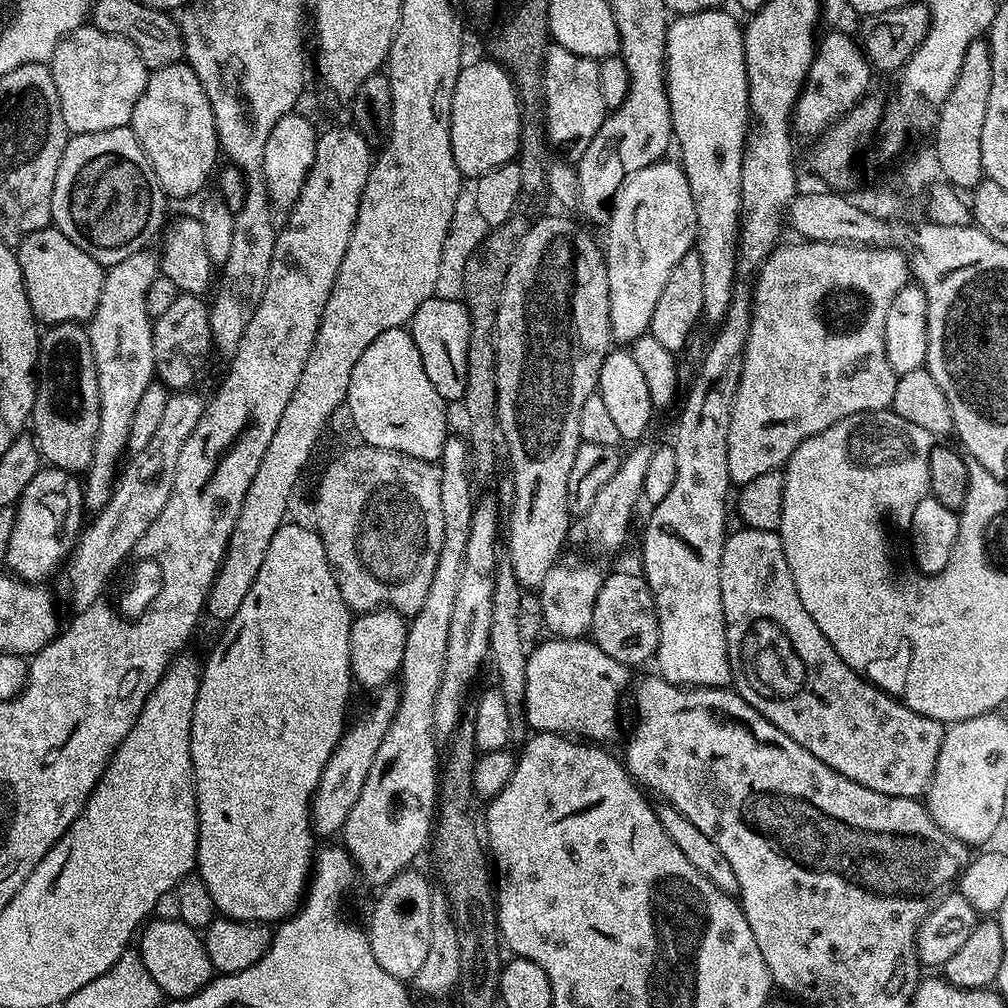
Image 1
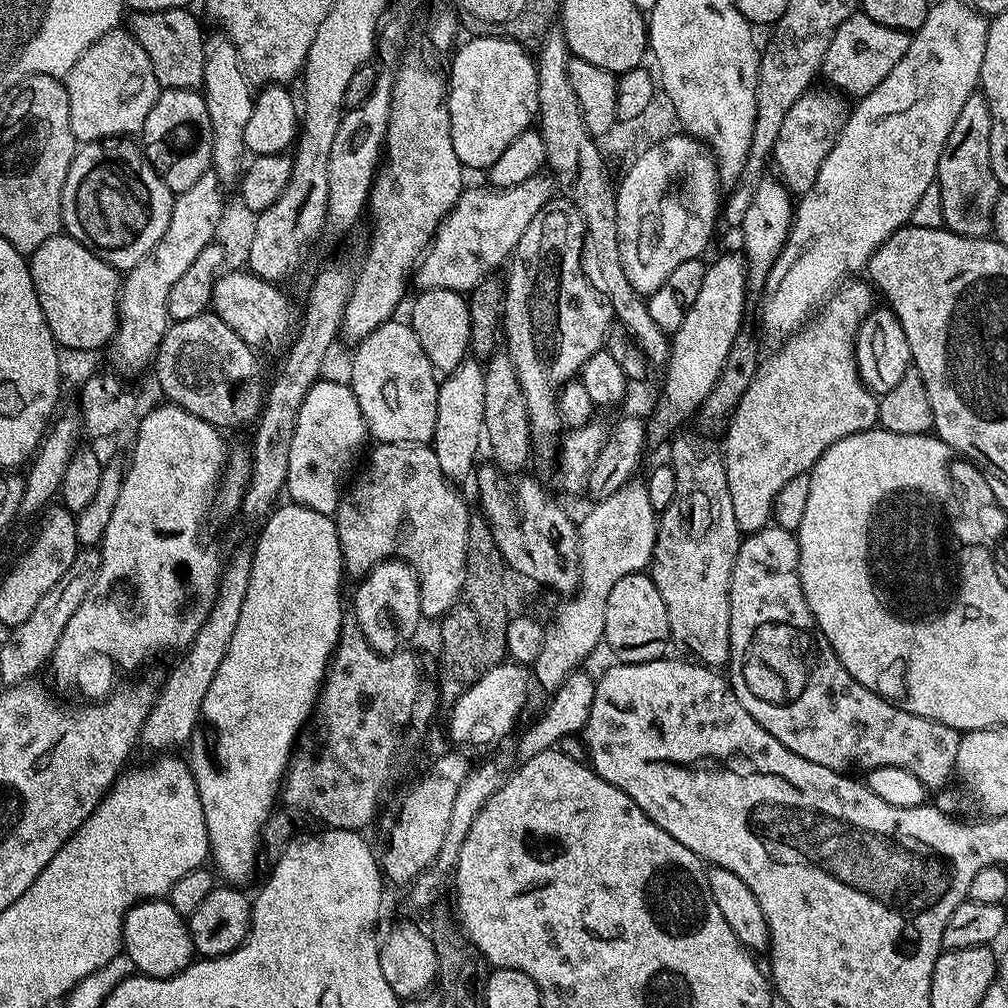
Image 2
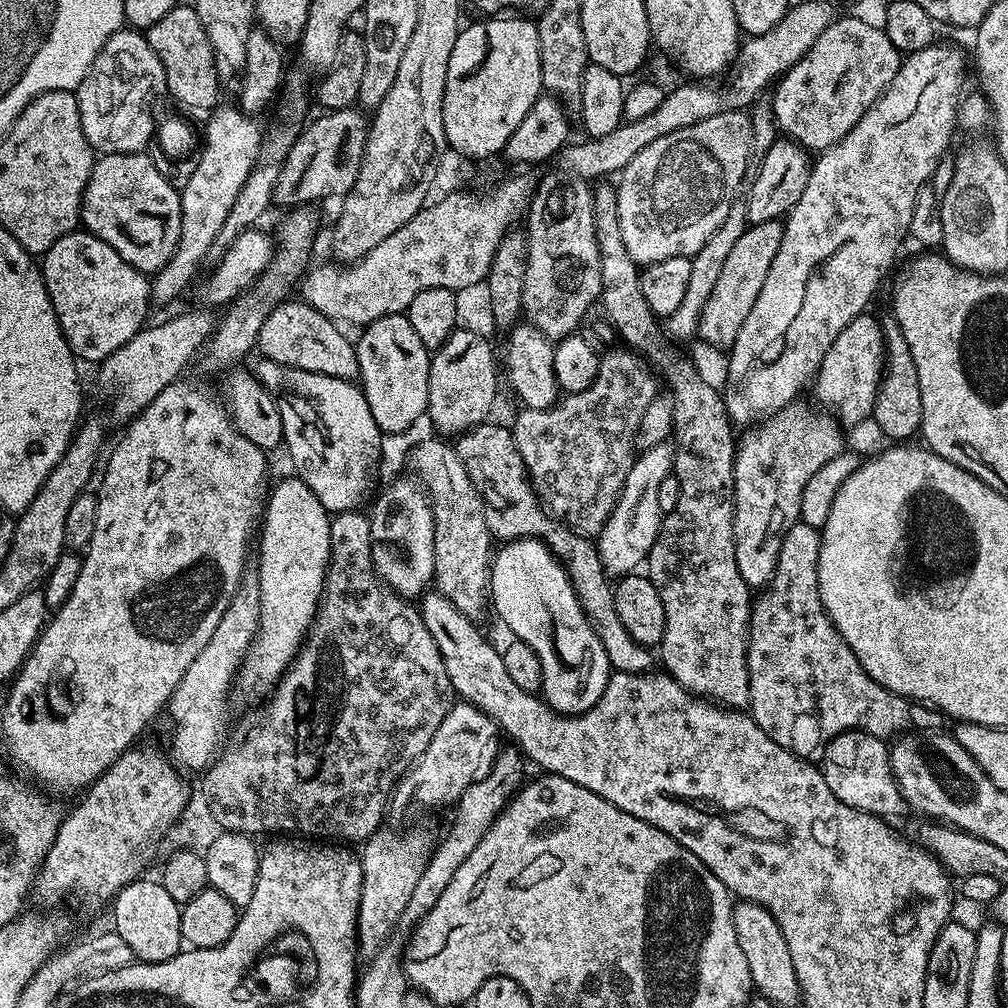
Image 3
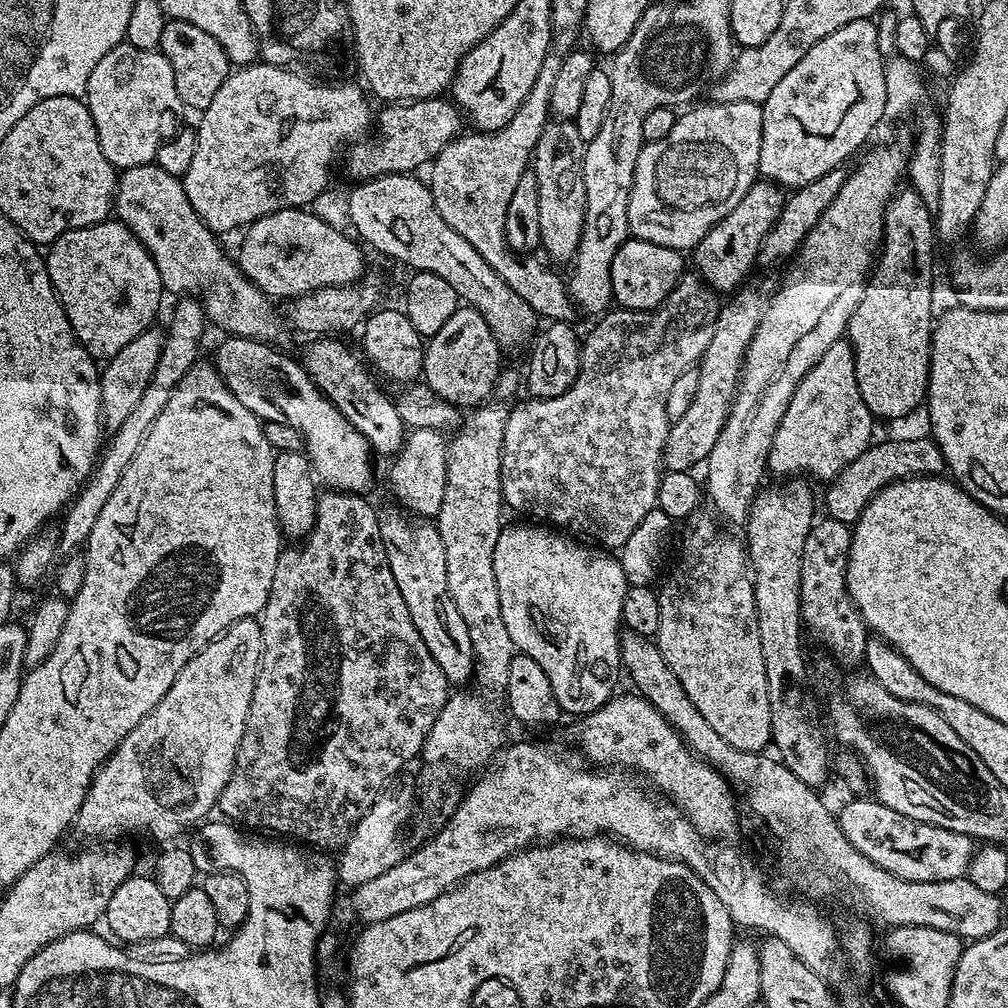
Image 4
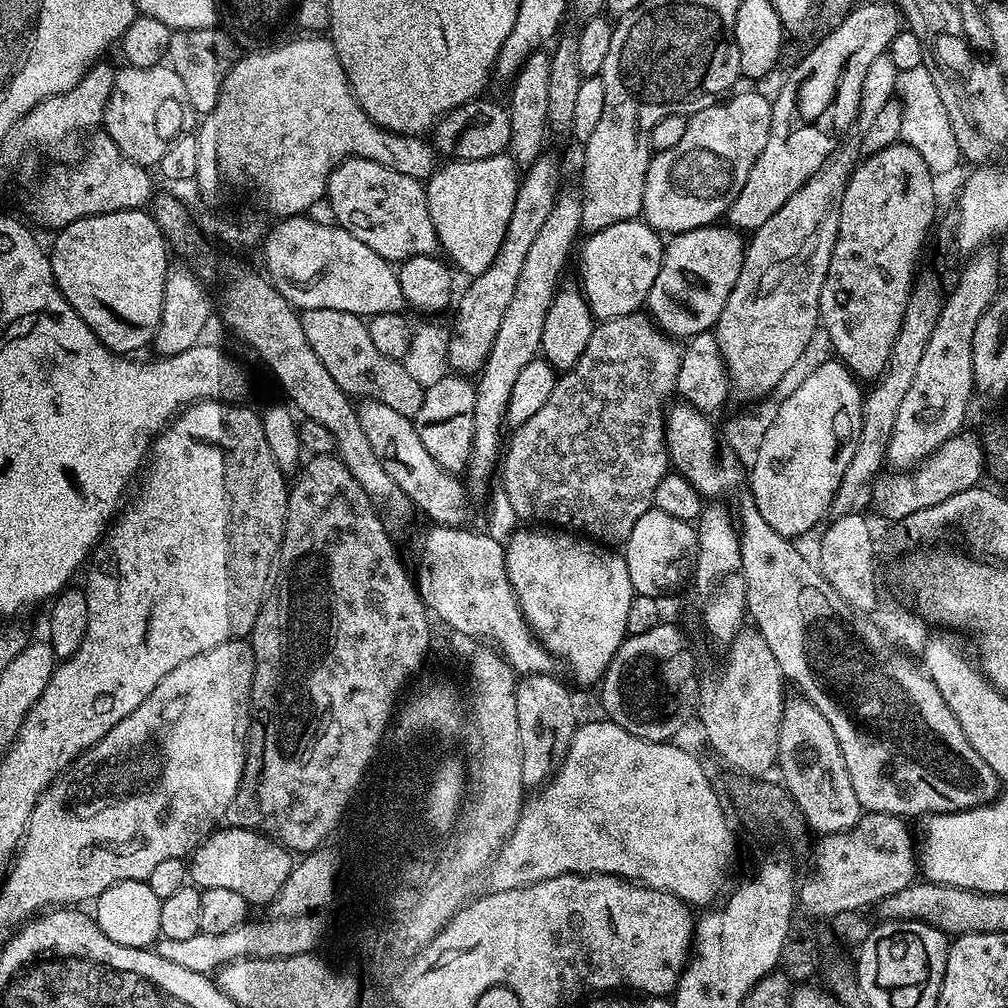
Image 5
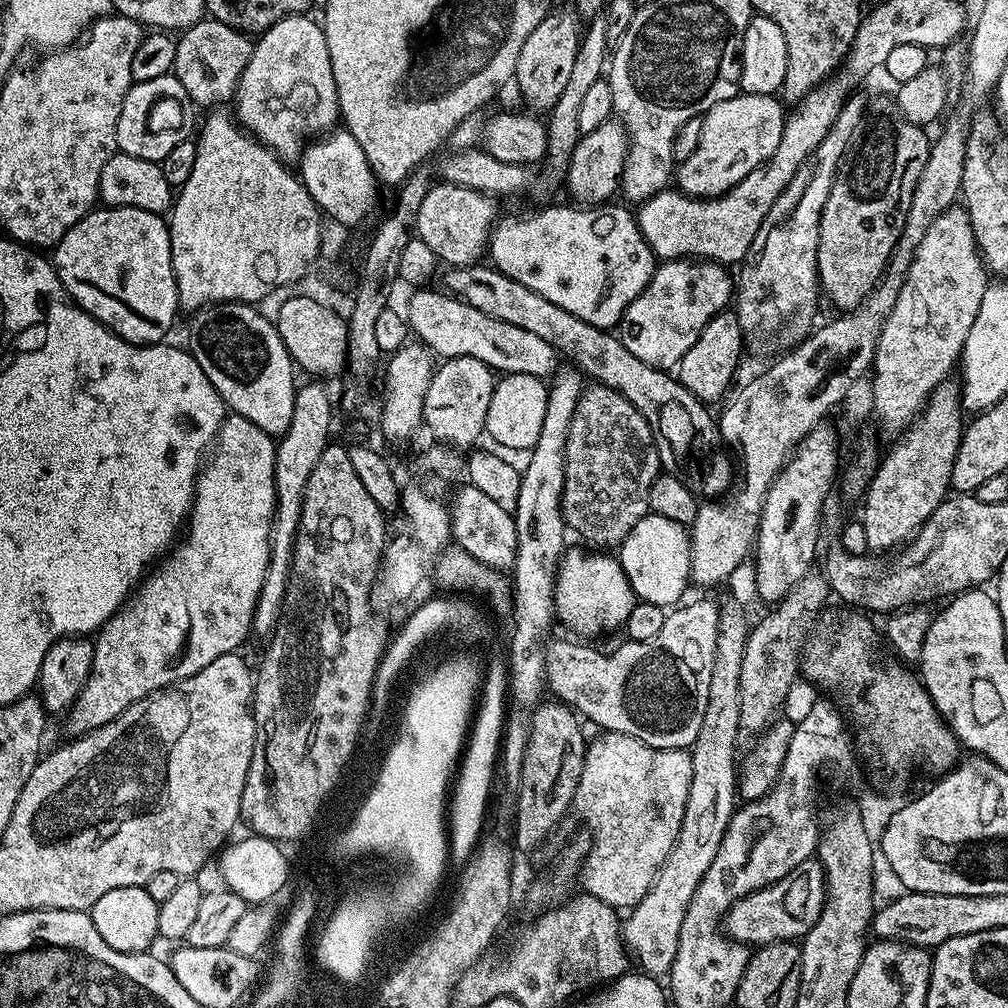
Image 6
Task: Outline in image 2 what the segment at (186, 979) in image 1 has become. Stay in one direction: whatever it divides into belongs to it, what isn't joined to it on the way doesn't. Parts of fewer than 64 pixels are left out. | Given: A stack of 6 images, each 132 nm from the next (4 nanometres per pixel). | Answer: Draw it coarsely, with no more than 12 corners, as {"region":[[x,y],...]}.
{"region":[[164,898],[124,919],[122,948],[160,980],[194,960],[187,919]]}

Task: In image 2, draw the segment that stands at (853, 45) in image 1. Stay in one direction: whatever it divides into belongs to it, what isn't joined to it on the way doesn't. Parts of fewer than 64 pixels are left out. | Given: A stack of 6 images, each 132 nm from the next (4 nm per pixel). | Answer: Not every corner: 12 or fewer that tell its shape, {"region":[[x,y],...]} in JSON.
{"region":[[841,93],[790,106],[771,163],[789,193],[814,186],[848,120]]}

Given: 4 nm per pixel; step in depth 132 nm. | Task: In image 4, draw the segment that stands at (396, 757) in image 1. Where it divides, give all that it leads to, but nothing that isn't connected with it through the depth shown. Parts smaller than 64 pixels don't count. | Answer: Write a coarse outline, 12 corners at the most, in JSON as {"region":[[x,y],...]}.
{"region":[[450,314],[427,341],[422,380],[461,410],[502,371],[482,314]]}

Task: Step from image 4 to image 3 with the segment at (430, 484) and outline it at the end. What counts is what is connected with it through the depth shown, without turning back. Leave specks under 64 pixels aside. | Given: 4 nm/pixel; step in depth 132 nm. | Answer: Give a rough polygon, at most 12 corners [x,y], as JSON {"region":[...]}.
{"region":[[415,479],[371,501],[376,575],[423,597],[436,575],[434,514]]}

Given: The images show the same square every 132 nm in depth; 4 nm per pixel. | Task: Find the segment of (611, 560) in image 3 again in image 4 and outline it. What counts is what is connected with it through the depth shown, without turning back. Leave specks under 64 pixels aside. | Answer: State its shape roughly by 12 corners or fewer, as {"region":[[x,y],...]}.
{"region":[[721,307],[690,410],[671,421],[669,472],[703,465],[722,434],[766,307]]}

